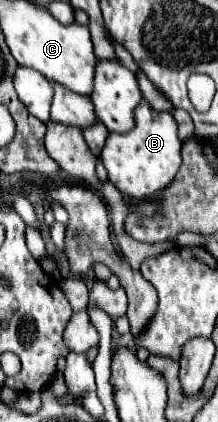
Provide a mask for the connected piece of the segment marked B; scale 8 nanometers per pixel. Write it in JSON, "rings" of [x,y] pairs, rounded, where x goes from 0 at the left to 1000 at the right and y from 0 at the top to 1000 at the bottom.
{"rings":[[[670,242],[615,261],[615,308],[578,318],[495,318],[486,341],[459,360],[477,398],[495,403],[505,431],[596,469],[706,464],[734,455],[817,408],[826,370],[826,327],[807,318],[807,284],[771,265],[716,265]]]}

